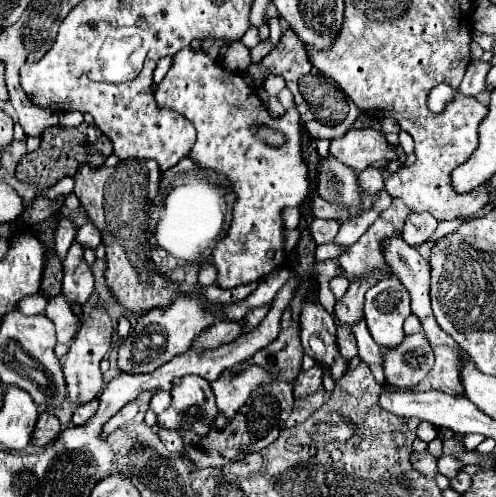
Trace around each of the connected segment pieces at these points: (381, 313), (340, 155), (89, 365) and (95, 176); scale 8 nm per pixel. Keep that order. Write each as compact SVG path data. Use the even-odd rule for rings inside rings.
M384 279L368 291L364 315L374 341L394 349L404 341L404 321L412 313L410 293L396 279Z
M350 129L344 137L330 141L330 155L354 171L366 169L380 159L396 159L384 133L376 129Z
M96 309L90 319L82 321L80 331L70 345L66 361L62 363L62 369L64 369L64 375L66 375L66 385L68 385L68 399L74 405L84 405L100 393L100 389L102 389L100 361L112 345L112 333L114 333L114 327L112 327L112 321L110 321L110 317L104 309Z
M126 159L116 167L92 169L88 163L80 165L74 175L74 193L82 201L90 221L102 231L106 245L106 283L112 297L132 313L148 313L172 305L182 291L166 275L158 273L150 259L150 229L148 207L152 205L160 187L160 167L152 159Z

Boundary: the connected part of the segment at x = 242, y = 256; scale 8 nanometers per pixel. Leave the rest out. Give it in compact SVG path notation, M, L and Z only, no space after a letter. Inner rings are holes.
M190 47L174 55L170 71L156 89L156 101L160 107L176 109L192 121L198 139L190 157L202 169L224 173L238 195L230 229L212 251L218 269L216 287L232 289L260 281L280 269L286 261L282 211L286 207L298 207L310 193L308 167L300 159L300 119L296 109L290 107L284 117L274 119L254 89L244 83L242 75L240 81L232 81L230 71L226 71L222 63L208 61L208 55L192 51ZM258 125L284 133L284 145L274 147L256 137Z

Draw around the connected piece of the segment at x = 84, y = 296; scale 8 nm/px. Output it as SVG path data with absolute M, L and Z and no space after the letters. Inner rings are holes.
M72 243L64 259L64 287L62 293L70 305L84 305L94 295L94 275L84 261L84 247Z

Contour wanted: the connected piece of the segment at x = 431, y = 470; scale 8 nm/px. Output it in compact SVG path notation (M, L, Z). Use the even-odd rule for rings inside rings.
M422 451L422 453L412 453L410 455L410 461L414 465L414 469L430 479L436 479L438 475L438 467L436 467L436 457L432 457L428 451Z

